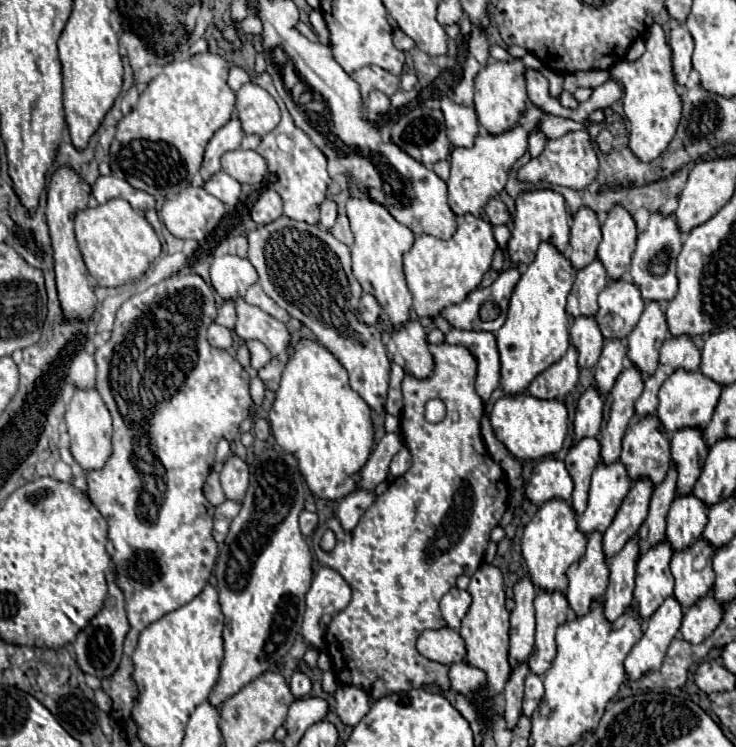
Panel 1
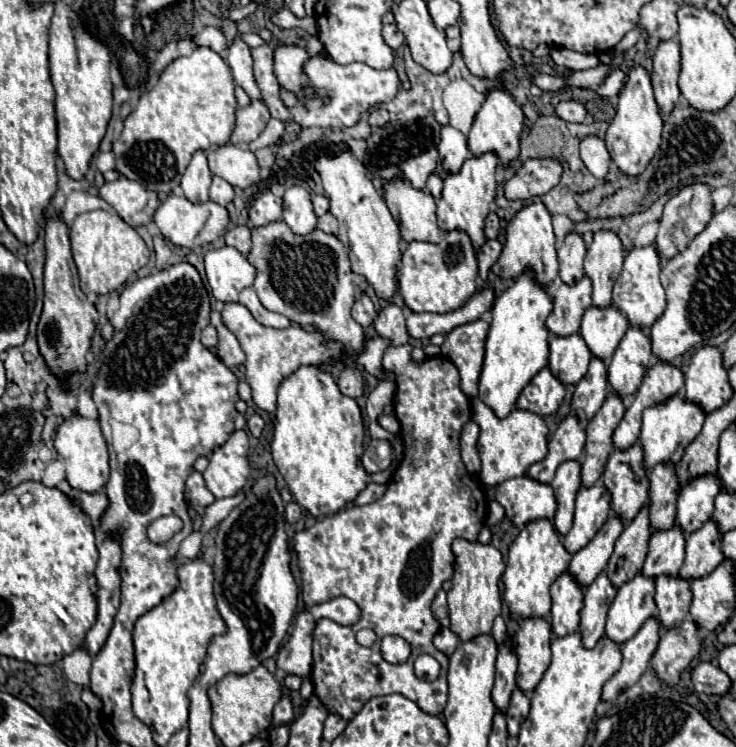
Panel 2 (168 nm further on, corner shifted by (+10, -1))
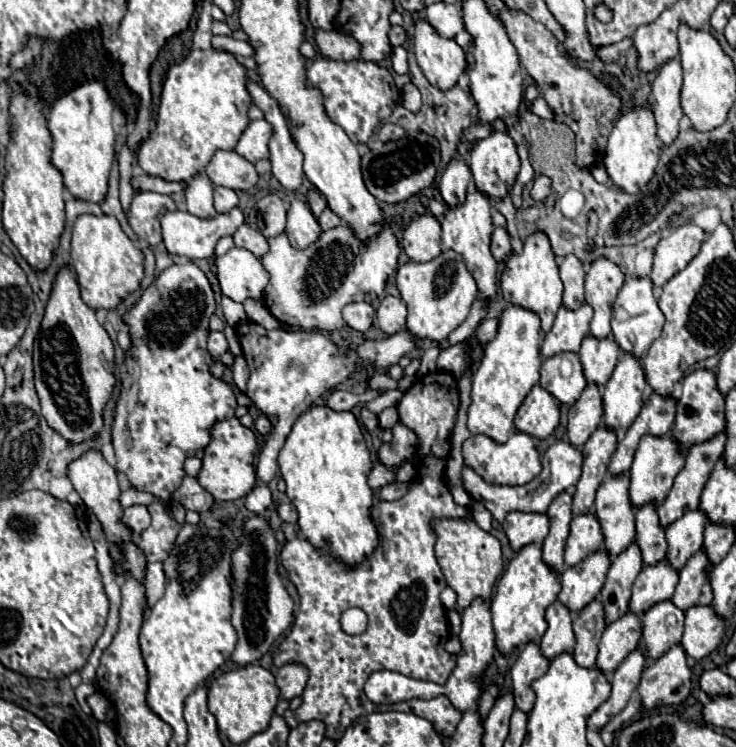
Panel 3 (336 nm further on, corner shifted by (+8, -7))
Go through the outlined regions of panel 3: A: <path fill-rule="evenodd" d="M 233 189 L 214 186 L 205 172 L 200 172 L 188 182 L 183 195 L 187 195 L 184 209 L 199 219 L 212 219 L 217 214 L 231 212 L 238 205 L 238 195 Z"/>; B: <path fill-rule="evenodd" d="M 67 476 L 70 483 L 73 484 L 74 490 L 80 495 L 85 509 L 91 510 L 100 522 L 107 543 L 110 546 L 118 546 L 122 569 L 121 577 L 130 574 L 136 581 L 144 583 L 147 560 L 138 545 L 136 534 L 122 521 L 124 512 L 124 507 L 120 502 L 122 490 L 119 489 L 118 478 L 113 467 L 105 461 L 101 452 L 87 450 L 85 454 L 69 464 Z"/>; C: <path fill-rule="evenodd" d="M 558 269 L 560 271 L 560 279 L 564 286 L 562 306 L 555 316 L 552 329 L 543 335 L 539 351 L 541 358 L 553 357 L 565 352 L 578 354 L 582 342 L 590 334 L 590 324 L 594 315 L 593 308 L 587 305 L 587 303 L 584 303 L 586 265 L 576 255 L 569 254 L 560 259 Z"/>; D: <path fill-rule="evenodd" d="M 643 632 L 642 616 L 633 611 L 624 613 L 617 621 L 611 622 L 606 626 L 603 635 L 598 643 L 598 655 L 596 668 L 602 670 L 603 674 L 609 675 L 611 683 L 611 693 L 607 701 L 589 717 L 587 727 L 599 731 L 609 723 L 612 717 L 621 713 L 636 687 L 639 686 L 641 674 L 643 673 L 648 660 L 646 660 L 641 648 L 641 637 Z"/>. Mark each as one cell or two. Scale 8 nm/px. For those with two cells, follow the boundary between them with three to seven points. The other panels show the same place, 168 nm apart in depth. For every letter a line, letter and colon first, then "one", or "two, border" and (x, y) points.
A: two, border (214, 186), (213, 206), (218, 213)
B: one
C: two, border (583, 301), (575, 309), (561, 306)
D: two, border (640, 647), (633, 650), (609, 675)

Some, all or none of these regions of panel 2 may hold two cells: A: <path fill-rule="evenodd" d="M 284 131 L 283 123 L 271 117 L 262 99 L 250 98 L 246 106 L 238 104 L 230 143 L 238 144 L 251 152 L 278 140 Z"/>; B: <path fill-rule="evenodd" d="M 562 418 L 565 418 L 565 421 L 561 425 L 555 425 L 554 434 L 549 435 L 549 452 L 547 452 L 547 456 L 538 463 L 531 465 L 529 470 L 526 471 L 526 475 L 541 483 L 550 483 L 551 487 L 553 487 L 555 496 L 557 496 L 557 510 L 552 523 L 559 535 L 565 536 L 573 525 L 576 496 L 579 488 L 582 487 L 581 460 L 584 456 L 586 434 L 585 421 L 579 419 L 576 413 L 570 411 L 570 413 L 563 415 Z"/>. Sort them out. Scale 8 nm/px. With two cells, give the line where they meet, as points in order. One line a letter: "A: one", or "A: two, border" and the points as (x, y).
A: two, border (271, 117), (257, 136), (244, 146)
B: two, border (580, 461), (578, 459), (565, 460), (555, 470), (550, 483)

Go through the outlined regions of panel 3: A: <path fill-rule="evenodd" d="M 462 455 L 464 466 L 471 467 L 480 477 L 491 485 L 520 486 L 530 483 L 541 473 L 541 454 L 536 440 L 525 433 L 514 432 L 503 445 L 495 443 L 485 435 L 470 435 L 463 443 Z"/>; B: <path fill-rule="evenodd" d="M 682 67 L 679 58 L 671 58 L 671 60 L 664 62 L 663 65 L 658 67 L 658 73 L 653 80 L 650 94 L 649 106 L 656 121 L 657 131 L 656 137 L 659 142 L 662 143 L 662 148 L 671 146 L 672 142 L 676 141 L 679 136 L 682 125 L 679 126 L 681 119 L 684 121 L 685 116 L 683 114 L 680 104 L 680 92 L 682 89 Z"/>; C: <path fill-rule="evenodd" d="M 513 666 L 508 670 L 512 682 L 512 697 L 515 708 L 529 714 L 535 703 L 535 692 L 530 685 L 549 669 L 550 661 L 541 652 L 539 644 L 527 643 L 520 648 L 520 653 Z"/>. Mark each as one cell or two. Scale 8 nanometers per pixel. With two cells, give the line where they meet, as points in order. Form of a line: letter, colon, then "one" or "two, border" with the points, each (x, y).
A: one
B: one
C: one

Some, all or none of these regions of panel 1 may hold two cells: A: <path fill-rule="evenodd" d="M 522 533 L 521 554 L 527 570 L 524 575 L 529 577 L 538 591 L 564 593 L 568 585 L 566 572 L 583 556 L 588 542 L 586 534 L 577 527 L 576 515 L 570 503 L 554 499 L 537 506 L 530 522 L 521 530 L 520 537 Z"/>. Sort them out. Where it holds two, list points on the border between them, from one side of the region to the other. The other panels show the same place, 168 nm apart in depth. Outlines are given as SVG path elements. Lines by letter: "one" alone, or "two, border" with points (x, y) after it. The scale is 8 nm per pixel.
A: one

